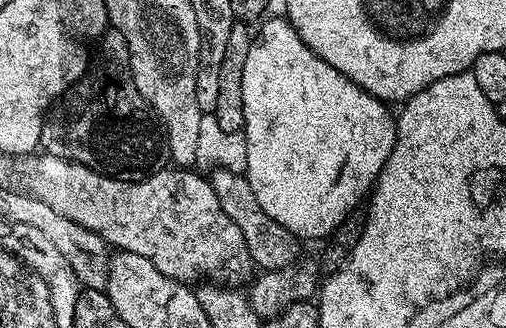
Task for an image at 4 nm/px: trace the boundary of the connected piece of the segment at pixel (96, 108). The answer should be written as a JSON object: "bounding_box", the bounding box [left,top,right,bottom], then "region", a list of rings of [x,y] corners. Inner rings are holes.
{"bounding_box":[40,28,167,181],"region":[[[108,28],[101,36],[100,41],[96,42],[95,48],[91,53],[88,70],[84,77],[81,77],[71,86],[66,93],[62,93],[59,100],[46,112],[43,131],[41,132],[40,148],[44,152],[55,155],[64,161],[74,161],[80,165],[91,167],[95,172],[106,177],[119,177],[126,181],[140,181],[142,177],[150,177],[152,173],[157,173],[160,169],[166,168],[167,150],[165,147],[165,134],[148,103],[143,99],[143,95],[135,87],[133,82],[133,72],[129,66],[129,48],[123,39],[123,35],[115,28]]]}

